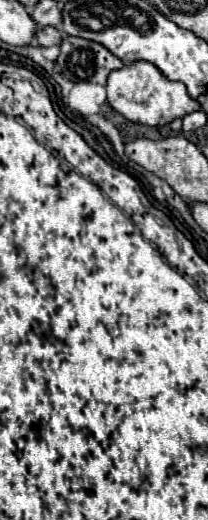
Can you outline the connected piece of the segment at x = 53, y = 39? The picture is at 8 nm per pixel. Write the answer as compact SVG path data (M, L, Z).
M42 26L42 28L36 30L36 40L38 40L40 46L58 46L62 36L60 36L60 32L56 28Z

